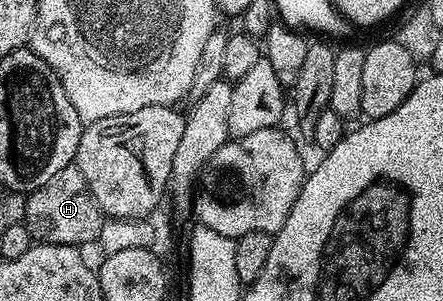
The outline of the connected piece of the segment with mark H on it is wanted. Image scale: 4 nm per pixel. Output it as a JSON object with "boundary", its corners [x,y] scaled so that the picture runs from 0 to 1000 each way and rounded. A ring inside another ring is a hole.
{"boundary":[[[165,538],[147,551],[147,565],[129,565],[102,618],[84,618],[72,638],[59,641],[61,721],[59,741],[81,774],[88,771],[99,801],[117,811],[187,811],[212,814],[228,777],[237,711],[210,658],[201,618],[192,605],[192,578]]]}

